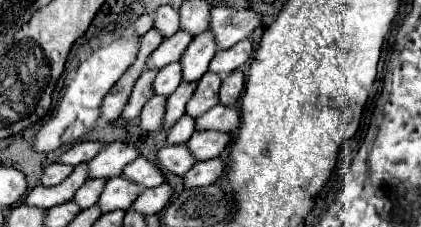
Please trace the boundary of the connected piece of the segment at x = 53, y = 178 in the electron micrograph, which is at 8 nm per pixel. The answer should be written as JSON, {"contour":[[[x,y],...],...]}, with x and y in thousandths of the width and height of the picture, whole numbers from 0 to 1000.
{"contour":[[[116,722],[116,731],[102,749],[97,811],[102,811],[102,819],[135,819],[135,811],[145,811],[169,758],[173,758],[169,731],[154,731],[154,722]]]}

